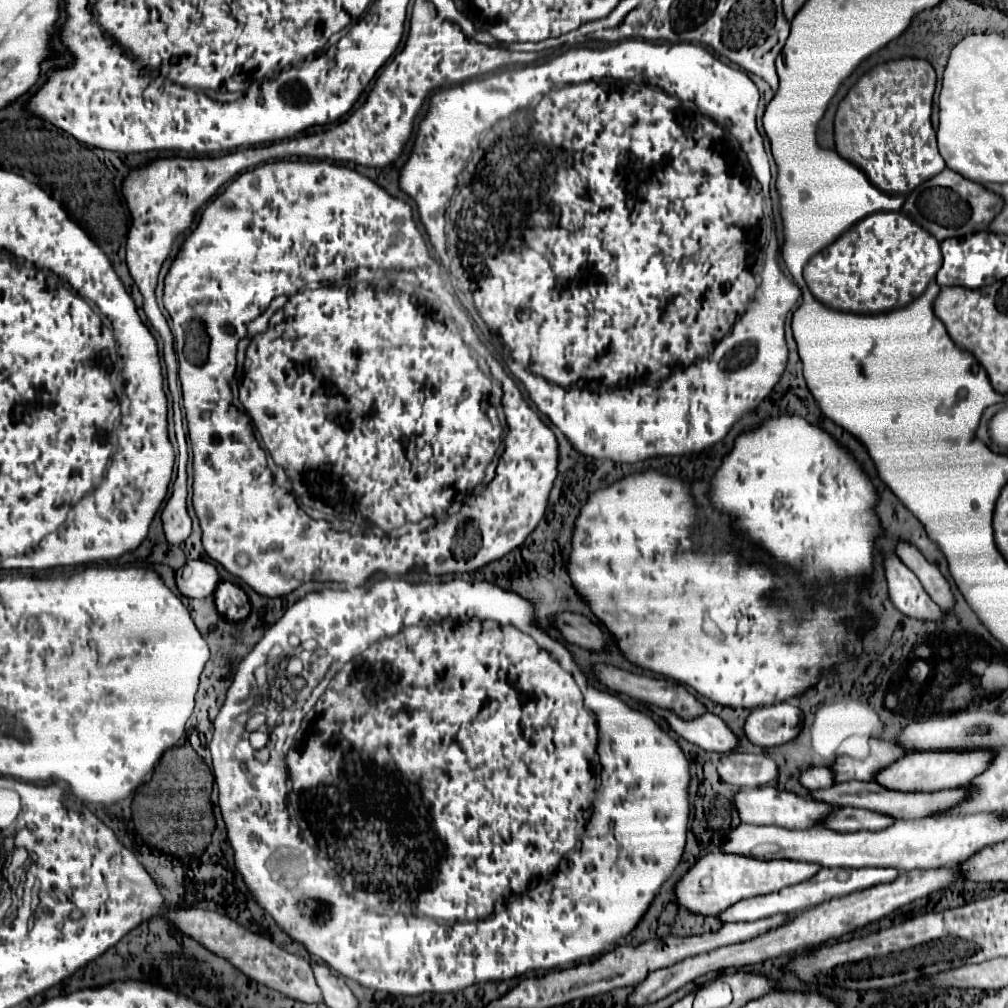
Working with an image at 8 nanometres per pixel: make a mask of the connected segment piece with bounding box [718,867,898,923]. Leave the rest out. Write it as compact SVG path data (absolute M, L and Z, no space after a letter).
M822 867L812 879L804 881L804 883L798 883L798 885L792 885L792 887L784 887L782 891L776 891L776 893L768 893L768 895L758 895L758 897L750 897L750 899L744 899L744 901L738 901L734 903L730 909L722 911L718 915L718 919L722 923L736 923L736 921L756 921L756 919L762 919L762 917L772 917L772 915L794 915L798 911L804 911L804 909L810 909L810 907L816 907L828 899L836 899L836 897L844 897L844 895L850 895L854 891L862 891L866 887L872 887L872 885L878 885L878 883L890 883L894 881L898 875L898 871L894 869L850 869L850 867L834 867L834 869L828 869L828 867Z

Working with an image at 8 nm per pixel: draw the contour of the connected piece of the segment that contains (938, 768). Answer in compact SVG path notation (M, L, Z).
M988 749L984 751L924 751L914 755L904 755L902 759L894 761L890 767L884 767L874 781L878 781L882 787L892 791L942 791L942 789L956 789L970 779L978 777L992 761L992 753Z

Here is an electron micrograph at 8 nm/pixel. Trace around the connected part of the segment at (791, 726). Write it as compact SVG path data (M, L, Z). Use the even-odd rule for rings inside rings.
M778 703L774 707L754 709L744 723L744 735L752 745L768 749L792 741L800 727L802 711L788 703Z

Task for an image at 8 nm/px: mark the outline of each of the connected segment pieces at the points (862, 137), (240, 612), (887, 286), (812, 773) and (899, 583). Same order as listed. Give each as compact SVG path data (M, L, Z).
M924 59L888 61L862 75L838 105L834 119L836 153L842 155L842 159L854 163L860 171L864 171L870 183L874 183L874 187L886 191L888 195L908 195L910 191L914 191L914 187L944 171L946 165L942 155L938 153L936 133L930 123L934 85L936 73L932 65Z
M228 581L218 583L218 587L214 591L214 605L216 605L218 613L230 623L244 621L250 613L250 601L248 601L246 593L238 585L232 585Z
M872 213L852 225L804 267L812 295L830 309L848 313L884 313L906 307L936 277L942 265L940 243L904 213Z
M810 767L800 775L800 783L808 791L824 789L824 787L830 787L834 783L834 775L828 767Z
M884 553L882 563L884 563L890 599L898 611L926 621L944 617L940 607L924 591L918 577L894 553Z

